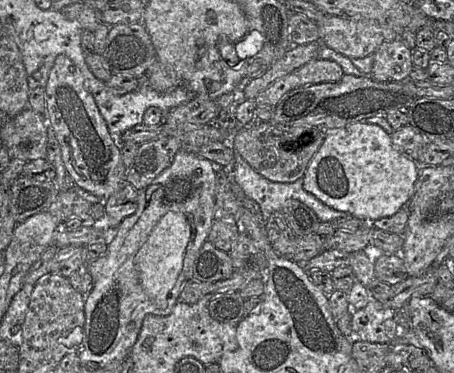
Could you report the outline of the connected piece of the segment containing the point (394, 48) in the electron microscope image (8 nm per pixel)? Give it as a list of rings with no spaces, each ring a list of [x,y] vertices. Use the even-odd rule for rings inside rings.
[[[400,39],[383,43],[373,56],[373,68],[369,76],[379,82],[406,80],[414,68],[412,49]]]

